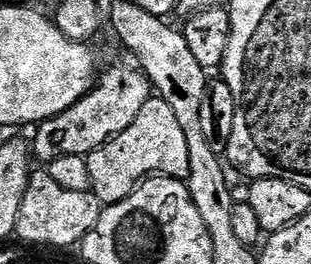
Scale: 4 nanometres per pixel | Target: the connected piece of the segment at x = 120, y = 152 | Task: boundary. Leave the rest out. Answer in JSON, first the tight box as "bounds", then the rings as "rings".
{"bounds":[87,97,188,205],"rings":[[[150,97],[147,105],[139,109],[139,117],[135,117],[135,121],[131,121],[131,125],[123,129],[123,133],[119,133],[105,146],[95,149],[88,155],[87,169],[91,169],[93,195],[99,197],[102,205],[123,201],[133,192],[134,187],[150,177],[168,175],[171,179],[188,180],[187,137],[183,137],[183,129],[175,117],[175,112],[171,110],[171,105],[167,105],[167,101],[163,101],[160,97]]]}

